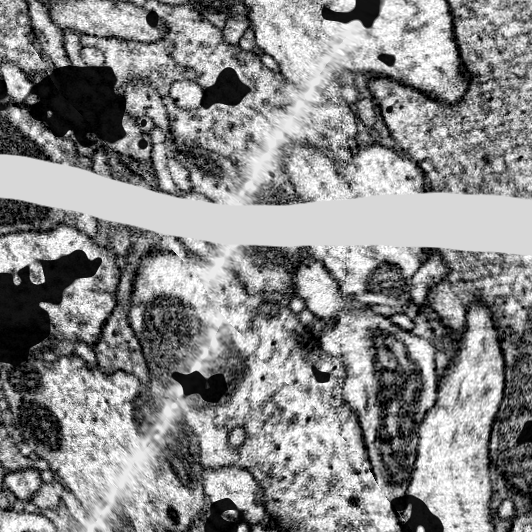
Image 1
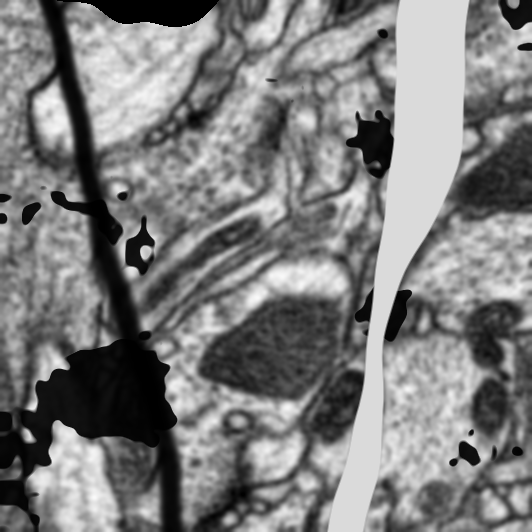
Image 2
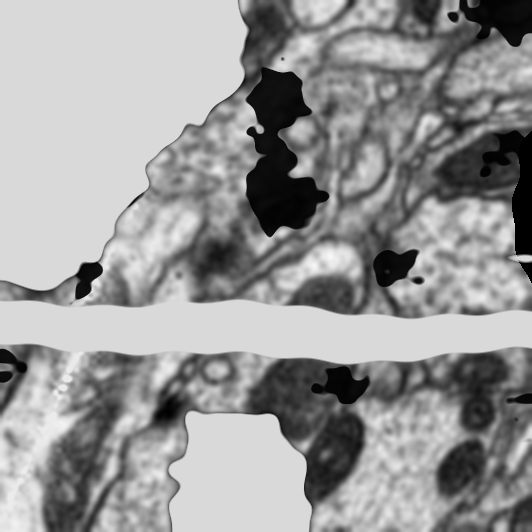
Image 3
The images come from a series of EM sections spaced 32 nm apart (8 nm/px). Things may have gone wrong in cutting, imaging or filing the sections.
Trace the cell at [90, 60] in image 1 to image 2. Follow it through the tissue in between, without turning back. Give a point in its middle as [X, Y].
[323, 87]

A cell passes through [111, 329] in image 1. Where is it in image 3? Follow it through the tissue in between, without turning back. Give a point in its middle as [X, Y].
[376, 371]

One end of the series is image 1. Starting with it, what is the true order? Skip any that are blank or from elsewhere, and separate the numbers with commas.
1, 3, 2

